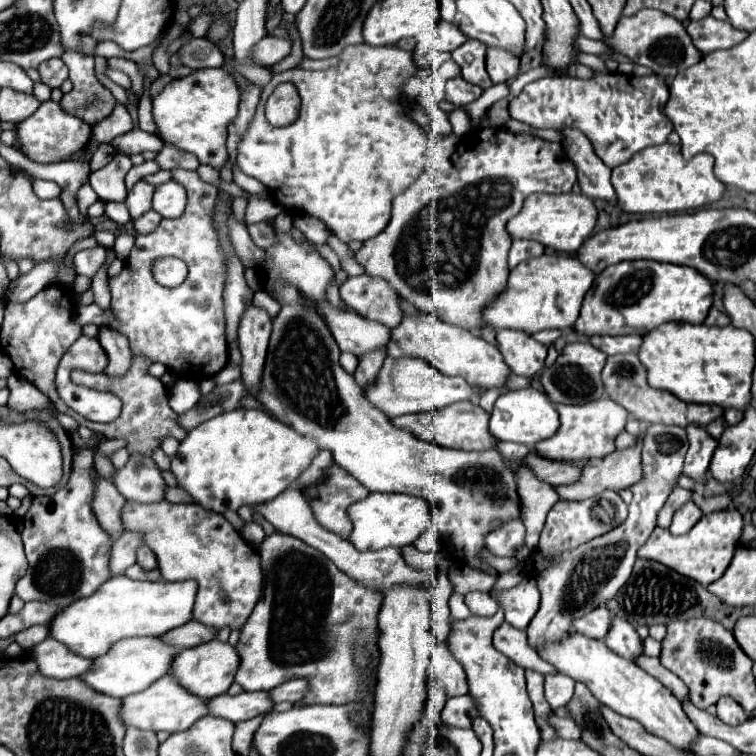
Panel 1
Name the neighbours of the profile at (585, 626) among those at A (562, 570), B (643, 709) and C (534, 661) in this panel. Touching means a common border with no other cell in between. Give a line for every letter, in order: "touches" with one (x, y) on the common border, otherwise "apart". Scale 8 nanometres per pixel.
A: touches (586, 615)
B: touches (588, 636)
C: apart

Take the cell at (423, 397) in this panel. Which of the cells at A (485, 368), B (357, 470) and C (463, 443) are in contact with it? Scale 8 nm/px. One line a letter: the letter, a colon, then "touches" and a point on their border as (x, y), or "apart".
A: touches (437, 369)
B: touches (374, 406)
C: touches (431, 410)

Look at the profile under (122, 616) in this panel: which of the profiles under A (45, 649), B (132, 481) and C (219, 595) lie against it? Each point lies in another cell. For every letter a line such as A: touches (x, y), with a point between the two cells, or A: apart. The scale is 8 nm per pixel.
A: touches (70, 649)
B: apart
C: touches (183, 581)

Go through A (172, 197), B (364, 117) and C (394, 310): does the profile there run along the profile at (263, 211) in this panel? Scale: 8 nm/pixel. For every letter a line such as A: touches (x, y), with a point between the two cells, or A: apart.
A: apart
B: touches (276, 203)
C: apart

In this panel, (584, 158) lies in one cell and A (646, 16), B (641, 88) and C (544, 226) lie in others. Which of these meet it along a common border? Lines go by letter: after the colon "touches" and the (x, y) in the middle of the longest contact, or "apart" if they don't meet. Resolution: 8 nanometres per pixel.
A: apart
B: touches (590, 143)
C: touches (588, 196)

